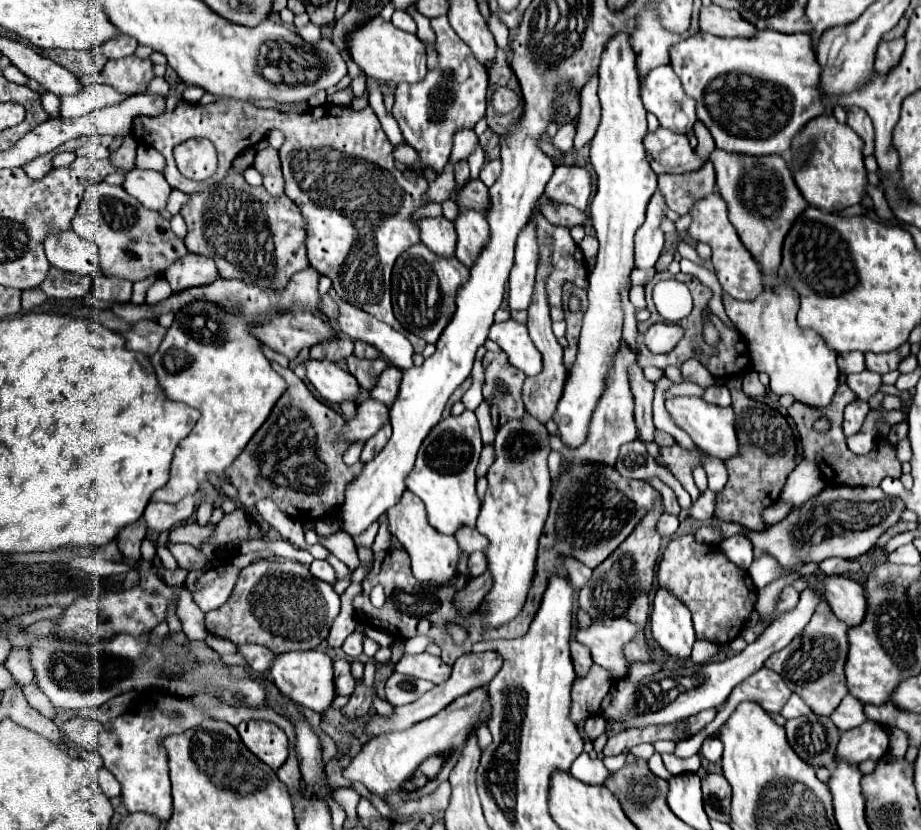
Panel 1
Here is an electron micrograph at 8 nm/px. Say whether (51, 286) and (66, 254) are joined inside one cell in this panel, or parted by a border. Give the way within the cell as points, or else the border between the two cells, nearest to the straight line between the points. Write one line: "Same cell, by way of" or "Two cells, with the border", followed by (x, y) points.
Two cells, with the border (51, 266), (57, 267), (62, 271), (67, 271), (68, 273), (73, 273), (76, 275), (93, 276)

